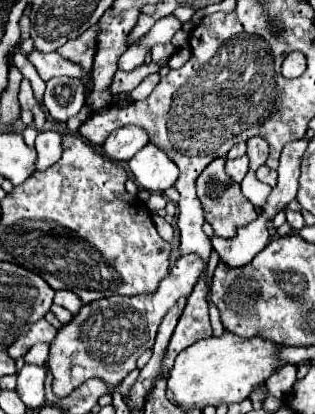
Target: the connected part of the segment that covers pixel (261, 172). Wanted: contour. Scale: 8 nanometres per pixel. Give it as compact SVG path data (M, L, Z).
M262 165L262 167L256 171L256 175L258 175L258 179L260 179L262 183L266 183L266 185L270 185L270 187L276 185L276 171L274 171L274 169Z

